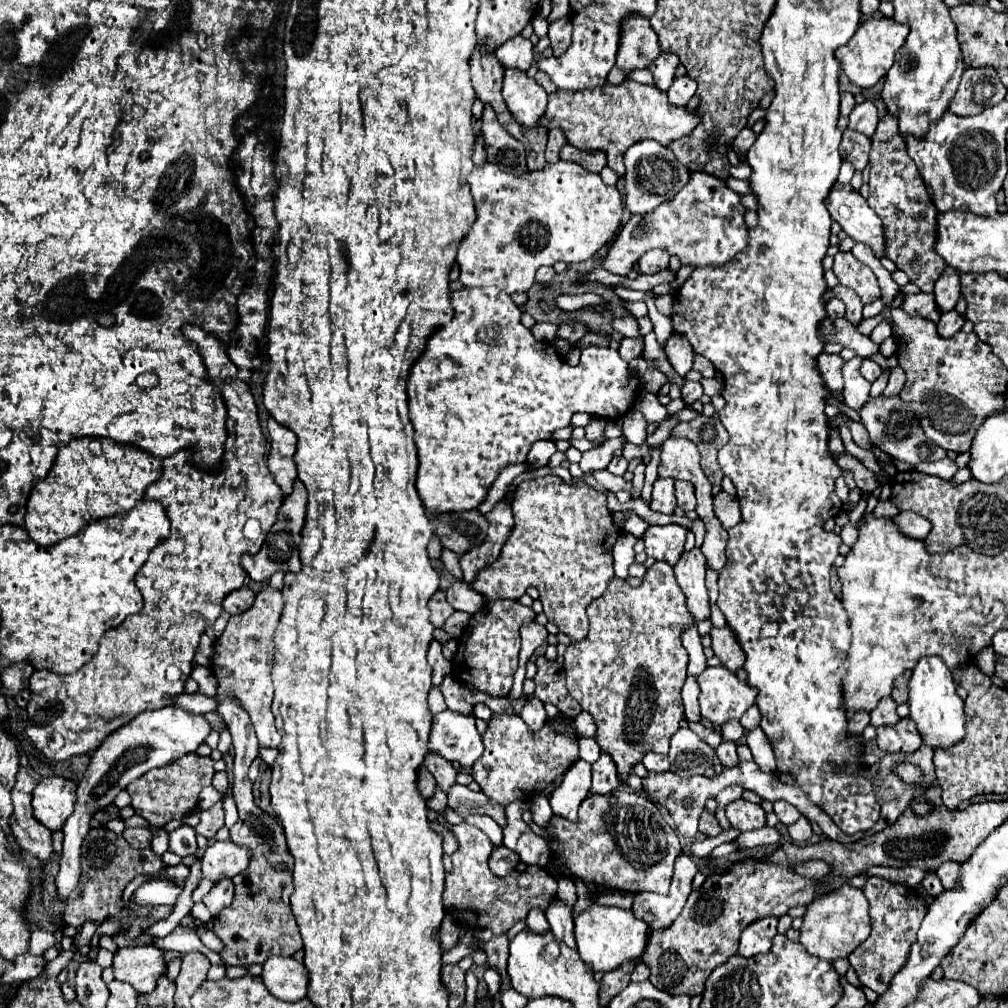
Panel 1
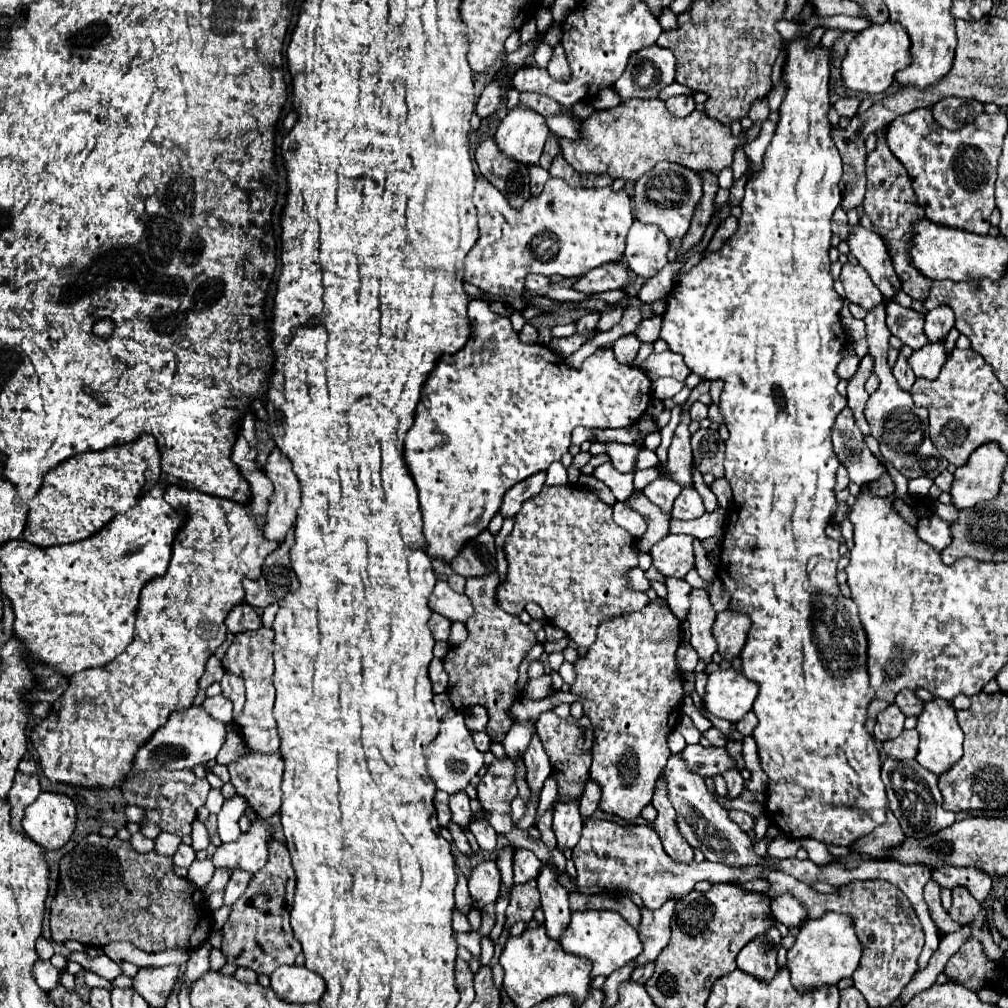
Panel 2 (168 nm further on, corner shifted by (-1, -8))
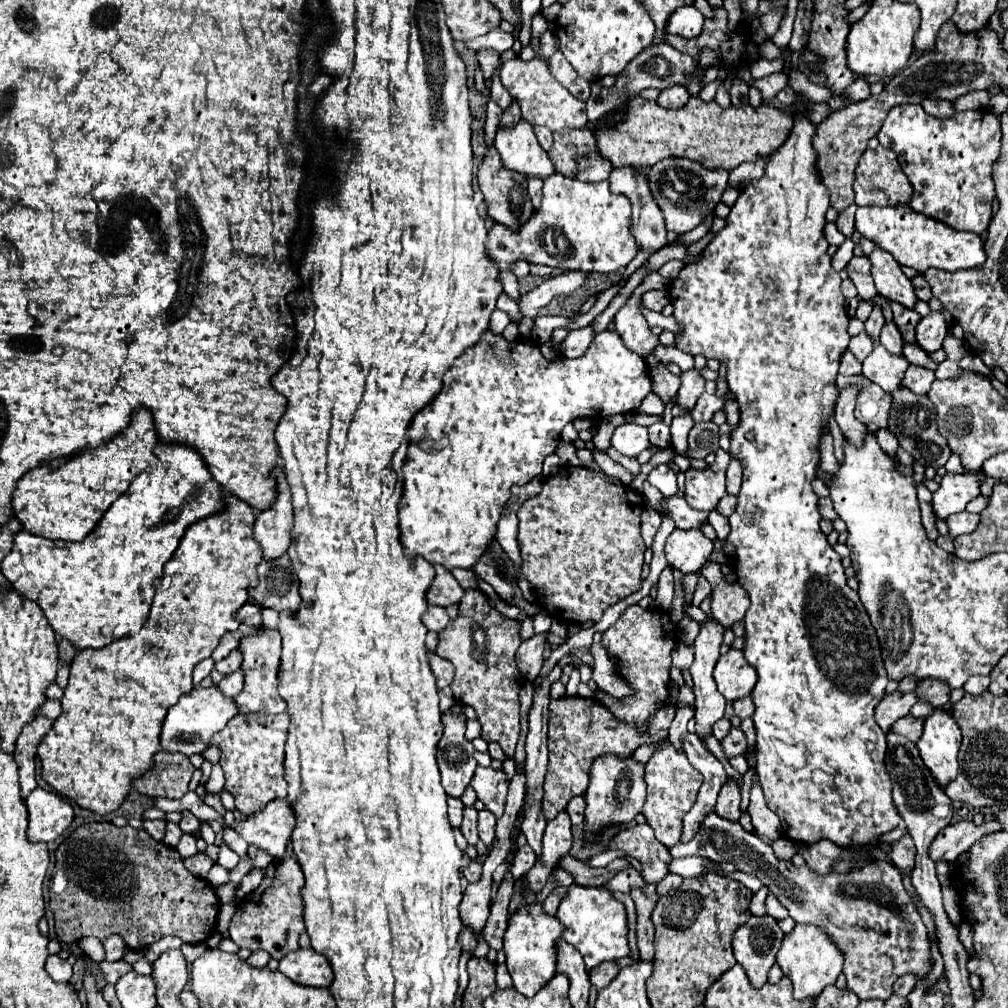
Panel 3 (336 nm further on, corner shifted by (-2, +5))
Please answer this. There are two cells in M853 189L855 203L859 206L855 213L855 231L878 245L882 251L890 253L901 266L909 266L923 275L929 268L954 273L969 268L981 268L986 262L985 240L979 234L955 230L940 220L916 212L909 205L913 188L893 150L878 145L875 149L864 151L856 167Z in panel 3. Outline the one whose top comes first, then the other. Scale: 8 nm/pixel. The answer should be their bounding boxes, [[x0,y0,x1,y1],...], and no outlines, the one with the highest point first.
[[853,145,913,207],[855,204,986,275]]

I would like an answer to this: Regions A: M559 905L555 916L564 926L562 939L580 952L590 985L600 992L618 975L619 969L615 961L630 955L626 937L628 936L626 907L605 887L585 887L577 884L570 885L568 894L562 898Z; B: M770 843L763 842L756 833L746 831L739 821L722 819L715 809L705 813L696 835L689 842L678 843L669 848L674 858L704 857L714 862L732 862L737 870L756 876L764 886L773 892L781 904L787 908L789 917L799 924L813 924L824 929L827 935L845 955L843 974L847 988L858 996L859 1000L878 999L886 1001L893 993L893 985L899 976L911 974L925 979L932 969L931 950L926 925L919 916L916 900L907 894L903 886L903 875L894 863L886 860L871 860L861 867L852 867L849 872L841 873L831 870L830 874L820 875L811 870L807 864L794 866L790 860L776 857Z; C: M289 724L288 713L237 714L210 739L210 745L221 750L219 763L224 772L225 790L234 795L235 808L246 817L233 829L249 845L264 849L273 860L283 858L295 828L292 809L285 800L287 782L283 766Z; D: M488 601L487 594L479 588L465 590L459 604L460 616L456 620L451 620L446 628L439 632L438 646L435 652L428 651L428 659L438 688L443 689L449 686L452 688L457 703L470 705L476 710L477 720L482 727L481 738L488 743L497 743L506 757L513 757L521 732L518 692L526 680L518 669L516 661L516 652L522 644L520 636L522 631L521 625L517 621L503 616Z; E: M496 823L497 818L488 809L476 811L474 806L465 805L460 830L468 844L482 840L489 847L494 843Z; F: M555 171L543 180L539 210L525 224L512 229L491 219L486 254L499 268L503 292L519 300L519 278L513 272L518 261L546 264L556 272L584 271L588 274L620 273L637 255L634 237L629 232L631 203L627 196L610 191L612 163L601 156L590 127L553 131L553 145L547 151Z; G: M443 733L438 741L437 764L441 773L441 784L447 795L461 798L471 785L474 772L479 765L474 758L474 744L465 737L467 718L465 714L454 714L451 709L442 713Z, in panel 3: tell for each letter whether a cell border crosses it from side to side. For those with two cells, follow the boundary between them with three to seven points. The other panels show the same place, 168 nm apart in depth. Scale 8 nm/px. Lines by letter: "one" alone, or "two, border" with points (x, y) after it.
A: two, border (614, 962), (605, 961), (587, 971)
B: one
C: two, border (284, 799), (274, 799), (259, 810), (245, 816)
D: two, border (435, 653), (452, 665), (453, 676), (449, 685)
E: two, border (478, 811), (476, 815), (476, 831), (479, 839)
F: two, border (555, 171), (582, 181), (596, 182), (603, 179), (608, 180)
G: one

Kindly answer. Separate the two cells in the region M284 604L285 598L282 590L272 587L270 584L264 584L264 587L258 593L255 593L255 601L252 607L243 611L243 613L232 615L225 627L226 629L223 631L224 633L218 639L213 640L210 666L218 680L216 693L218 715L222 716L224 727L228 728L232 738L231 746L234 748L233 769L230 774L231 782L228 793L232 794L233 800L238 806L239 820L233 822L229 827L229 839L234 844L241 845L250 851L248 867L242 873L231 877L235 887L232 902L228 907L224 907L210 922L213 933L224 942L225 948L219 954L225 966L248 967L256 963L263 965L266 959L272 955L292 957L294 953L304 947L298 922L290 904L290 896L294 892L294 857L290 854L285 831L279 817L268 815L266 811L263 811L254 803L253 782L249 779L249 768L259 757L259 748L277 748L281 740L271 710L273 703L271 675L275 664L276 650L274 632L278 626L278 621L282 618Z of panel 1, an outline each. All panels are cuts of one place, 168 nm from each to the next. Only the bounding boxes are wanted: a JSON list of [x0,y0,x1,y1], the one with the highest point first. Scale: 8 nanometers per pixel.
[[211,584,285,748],[210,697,303,967]]

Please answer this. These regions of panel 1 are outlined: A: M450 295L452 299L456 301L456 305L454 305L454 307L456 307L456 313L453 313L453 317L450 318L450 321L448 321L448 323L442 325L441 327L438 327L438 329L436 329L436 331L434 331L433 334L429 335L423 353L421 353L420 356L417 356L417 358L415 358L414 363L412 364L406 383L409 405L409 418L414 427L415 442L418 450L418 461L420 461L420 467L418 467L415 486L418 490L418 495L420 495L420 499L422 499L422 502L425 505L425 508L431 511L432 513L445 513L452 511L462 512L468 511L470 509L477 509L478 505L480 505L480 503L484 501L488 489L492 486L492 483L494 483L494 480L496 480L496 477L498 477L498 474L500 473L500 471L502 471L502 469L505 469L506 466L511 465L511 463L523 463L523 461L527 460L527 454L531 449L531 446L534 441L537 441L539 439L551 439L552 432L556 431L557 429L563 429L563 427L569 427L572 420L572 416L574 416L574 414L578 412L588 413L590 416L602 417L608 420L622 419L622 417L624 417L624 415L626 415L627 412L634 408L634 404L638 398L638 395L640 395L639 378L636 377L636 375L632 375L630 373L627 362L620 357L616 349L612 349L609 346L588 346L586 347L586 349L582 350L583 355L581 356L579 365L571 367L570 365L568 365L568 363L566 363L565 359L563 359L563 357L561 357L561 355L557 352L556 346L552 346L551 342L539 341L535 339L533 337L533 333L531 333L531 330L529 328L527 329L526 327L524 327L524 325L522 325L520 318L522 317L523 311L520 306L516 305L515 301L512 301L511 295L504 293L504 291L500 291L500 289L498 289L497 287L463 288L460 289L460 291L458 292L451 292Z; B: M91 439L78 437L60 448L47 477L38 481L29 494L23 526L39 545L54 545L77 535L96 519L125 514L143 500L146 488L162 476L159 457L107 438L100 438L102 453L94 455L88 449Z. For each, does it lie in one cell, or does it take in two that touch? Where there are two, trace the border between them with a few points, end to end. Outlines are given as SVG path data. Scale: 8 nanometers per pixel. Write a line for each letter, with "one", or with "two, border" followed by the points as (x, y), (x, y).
A: one
B: one

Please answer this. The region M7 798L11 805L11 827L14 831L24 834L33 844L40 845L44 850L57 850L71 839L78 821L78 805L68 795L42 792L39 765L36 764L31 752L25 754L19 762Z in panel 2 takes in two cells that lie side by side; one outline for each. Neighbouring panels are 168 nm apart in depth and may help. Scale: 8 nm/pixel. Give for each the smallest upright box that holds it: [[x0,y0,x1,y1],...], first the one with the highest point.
[[7,753,42,833],[24,792,77,850]]

